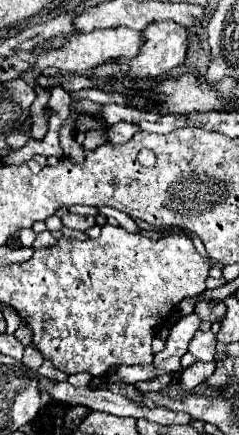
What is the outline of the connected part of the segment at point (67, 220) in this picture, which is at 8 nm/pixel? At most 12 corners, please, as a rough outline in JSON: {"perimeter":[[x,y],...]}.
{"perimeter":[[62,216],[62,224],[76,230],[90,230],[94,216]]}

